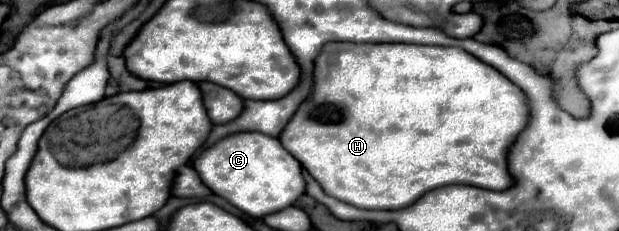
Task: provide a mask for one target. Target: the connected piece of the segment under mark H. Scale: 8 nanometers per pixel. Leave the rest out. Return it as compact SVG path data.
M332 43L324 45L320 49L320 55L314 61L314 85L312 85L312 97L308 95L296 113L292 115L292 121L284 127L284 133L278 135L280 143L284 149L288 149L300 163L302 167L318 181L318 185L324 189L326 195L336 197L344 203L350 203L360 209L402 209L410 203L414 203L418 197L422 197L426 191L442 187L442 185L452 185L452 183L464 183L464 185L474 185L482 189L492 189L492 191L504 191L512 185L512 177L508 173L506 165L506 155L508 147L516 139L516 135L526 127L528 121L528 99L526 95L512 83L508 81L502 73L496 73L490 65L478 61L464 49L456 47L434 47L434 45L408 45L408 43Z

